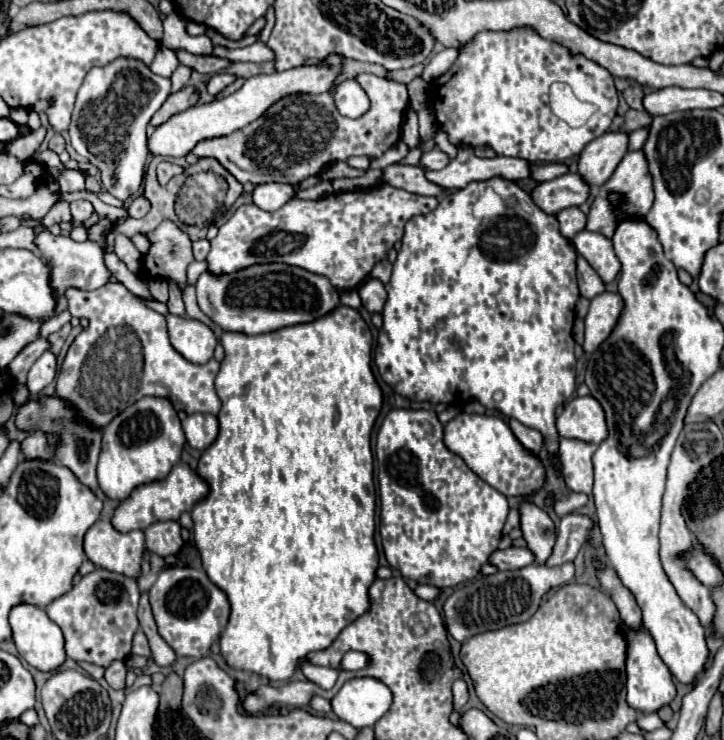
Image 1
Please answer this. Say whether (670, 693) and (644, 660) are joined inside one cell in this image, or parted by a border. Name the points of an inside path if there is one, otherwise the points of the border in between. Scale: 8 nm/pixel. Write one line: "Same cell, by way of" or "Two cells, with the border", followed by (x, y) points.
Same cell, by way of (656, 678)

